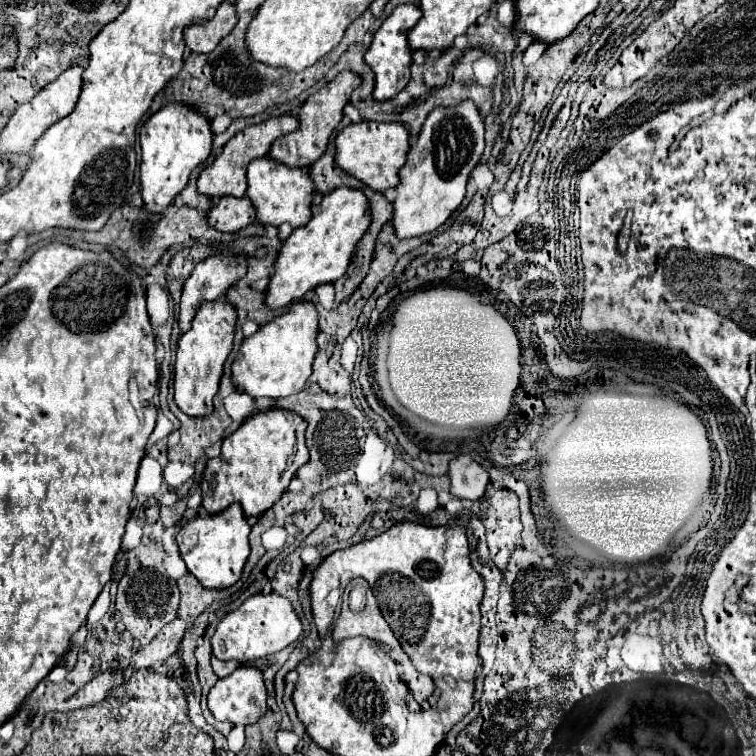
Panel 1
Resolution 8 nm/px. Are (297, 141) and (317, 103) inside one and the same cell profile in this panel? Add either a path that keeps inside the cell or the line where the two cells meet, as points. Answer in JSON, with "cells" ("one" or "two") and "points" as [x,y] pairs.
{"cells":"one","points":[[312,125]]}

